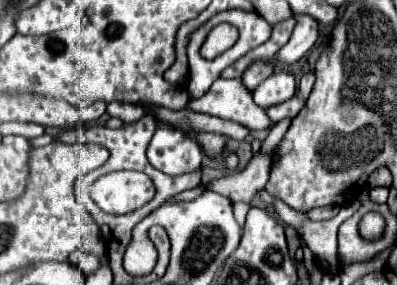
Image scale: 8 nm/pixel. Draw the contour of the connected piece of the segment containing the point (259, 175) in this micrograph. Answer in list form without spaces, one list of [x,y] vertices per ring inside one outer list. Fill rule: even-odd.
[[[254,153],[250,163],[242,171],[236,171],[222,179],[210,181],[210,183],[206,183],[206,187],[210,191],[222,193],[232,203],[240,203],[240,201],[250,203],[260,193],[260,189],[264,189],[264,185],[268,181],[268,173],[270,173],[268,159],[270,159],[270,153],[268,155]]]

